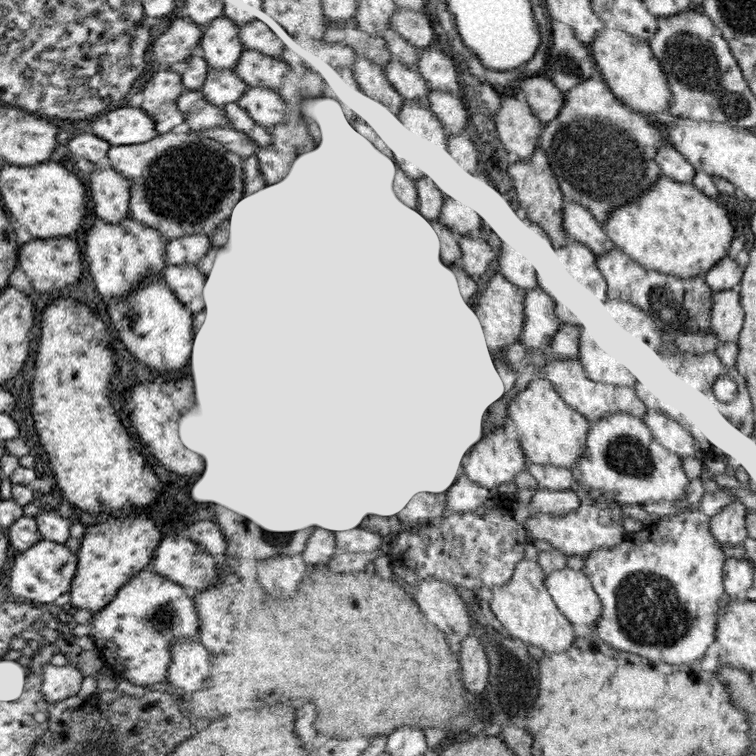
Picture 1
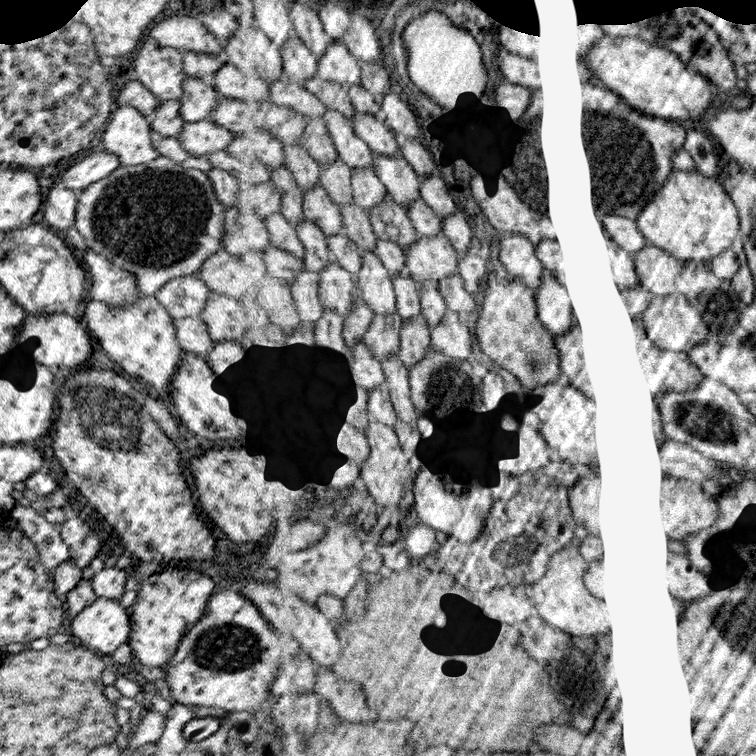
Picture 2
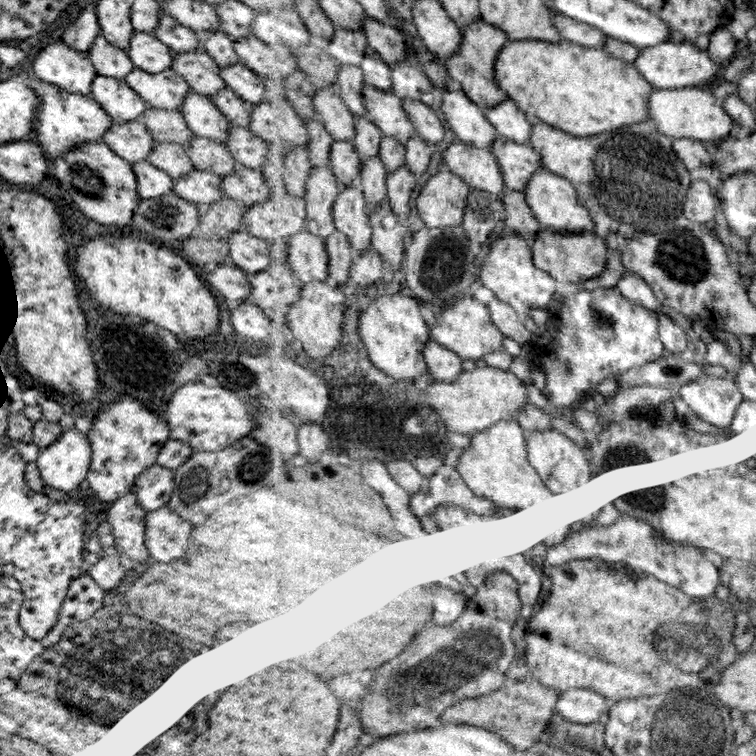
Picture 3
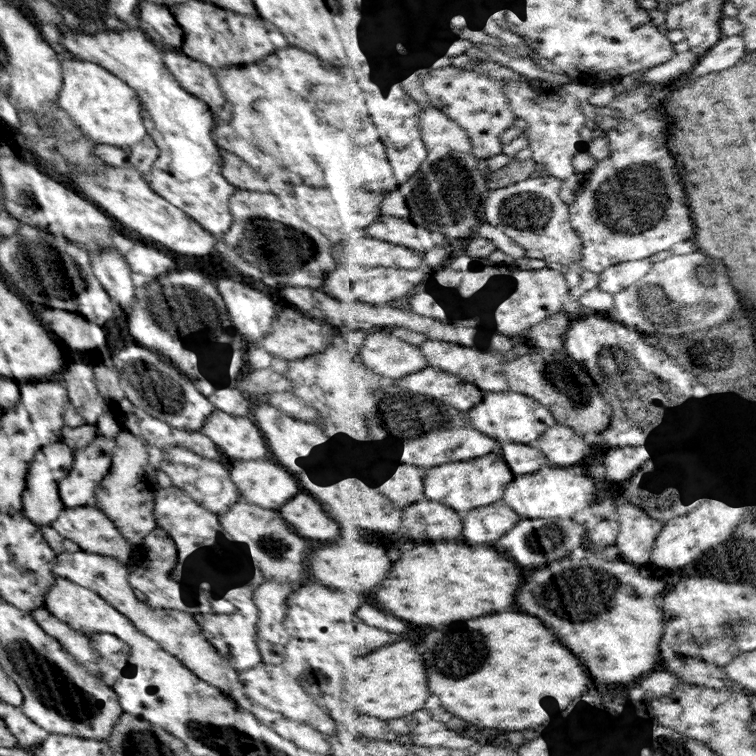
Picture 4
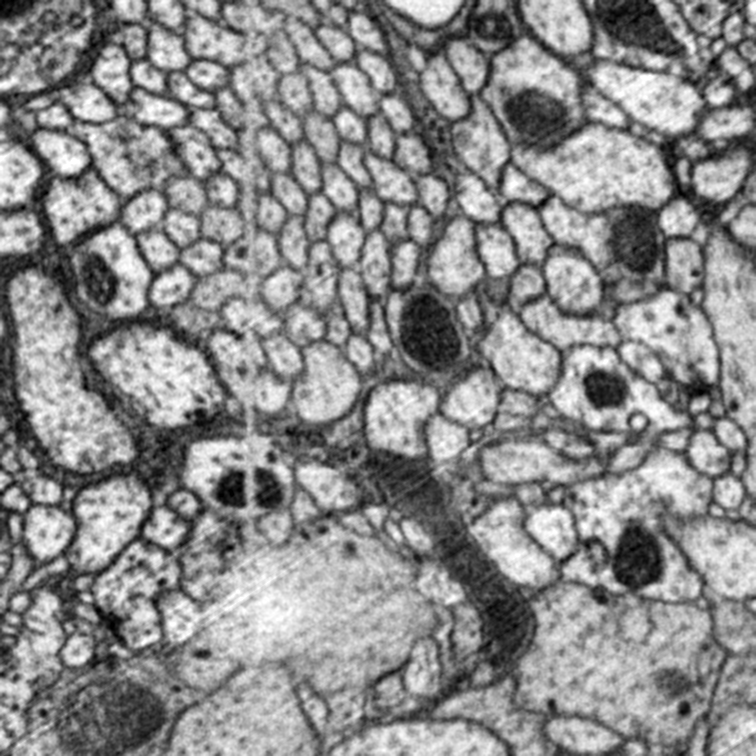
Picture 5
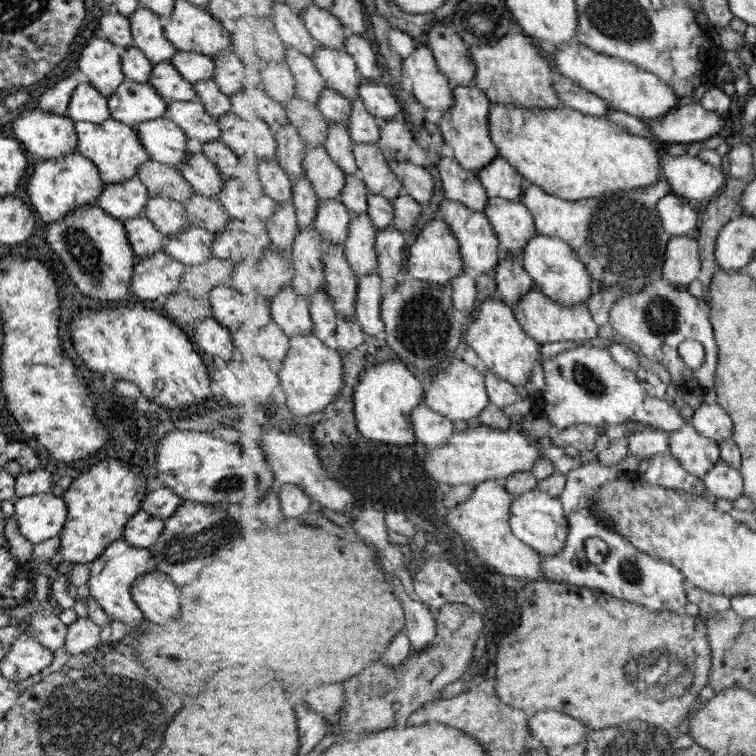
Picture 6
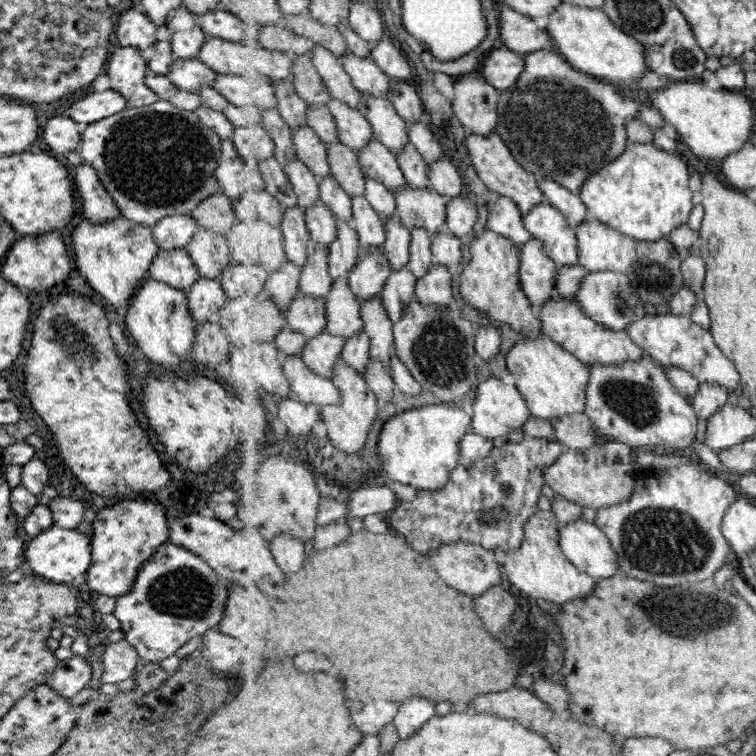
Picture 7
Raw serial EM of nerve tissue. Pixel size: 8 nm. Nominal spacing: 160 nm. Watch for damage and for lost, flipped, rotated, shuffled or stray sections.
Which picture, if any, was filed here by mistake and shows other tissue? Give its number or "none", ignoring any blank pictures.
4

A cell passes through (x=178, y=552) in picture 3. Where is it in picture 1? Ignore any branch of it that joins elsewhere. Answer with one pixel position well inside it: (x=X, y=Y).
(x=189, y=661)

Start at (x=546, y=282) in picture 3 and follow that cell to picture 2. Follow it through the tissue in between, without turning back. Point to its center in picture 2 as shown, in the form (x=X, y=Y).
(x=577, y=430)

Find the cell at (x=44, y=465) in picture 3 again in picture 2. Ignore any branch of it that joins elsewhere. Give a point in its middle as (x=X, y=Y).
(x=102, y=624)

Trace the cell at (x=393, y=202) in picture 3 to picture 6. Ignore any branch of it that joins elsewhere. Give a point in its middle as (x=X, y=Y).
(x=391, y=243)

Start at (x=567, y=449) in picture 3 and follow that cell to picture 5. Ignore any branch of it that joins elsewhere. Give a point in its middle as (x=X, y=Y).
(x=554, y=526)

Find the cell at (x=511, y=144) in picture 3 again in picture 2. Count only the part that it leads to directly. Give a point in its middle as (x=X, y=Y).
(x=618, y=266)

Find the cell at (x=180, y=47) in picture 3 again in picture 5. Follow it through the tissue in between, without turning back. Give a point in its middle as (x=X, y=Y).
(x=181, y=89)

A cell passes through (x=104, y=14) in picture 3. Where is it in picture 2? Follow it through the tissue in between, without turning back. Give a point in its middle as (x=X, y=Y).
(x=127, y=134)

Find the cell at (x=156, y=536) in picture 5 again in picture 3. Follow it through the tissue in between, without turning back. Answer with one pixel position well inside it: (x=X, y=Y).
(x=152, y=489)

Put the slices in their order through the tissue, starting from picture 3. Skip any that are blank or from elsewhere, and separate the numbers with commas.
3, 6, 5, 1, 7, 2

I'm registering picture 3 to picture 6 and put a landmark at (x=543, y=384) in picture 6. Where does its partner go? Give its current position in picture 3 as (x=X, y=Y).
(x=568, y=330)

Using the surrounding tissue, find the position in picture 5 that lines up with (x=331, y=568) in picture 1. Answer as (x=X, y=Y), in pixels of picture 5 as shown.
(x=329, y=530)

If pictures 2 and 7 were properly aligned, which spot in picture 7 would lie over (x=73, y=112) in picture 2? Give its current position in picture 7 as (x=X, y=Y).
(x=81, y=49)

